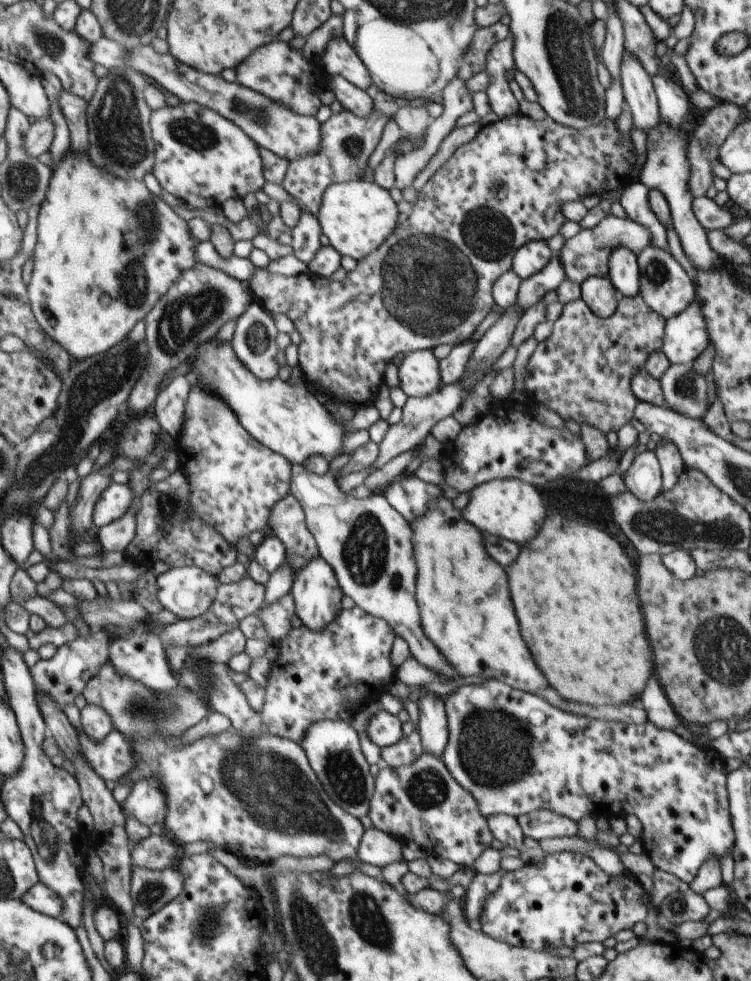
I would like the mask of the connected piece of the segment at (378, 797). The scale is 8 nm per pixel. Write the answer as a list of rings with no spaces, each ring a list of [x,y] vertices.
[[[423,752],[418,760],[415,760],[411,765],[401,766],[398,768],[392,768],[385,765],[381,765],[379,770],[379,775],[375,779],[375,792],[371,798],[370,807],[369,807],[369,817],[373,822],[373,826],[383,830],[388,834],[392,834],[402,845],[408,844],[408,841],[416,843],[422,850],[429,852],[430,855],[441,856],[442,858],[448,858],[452,862],[456,862],[460,868],[470,868],[475,863],[475,860],[492,844],[495,836],[490,830],[487,818],[480,812],[480,809],[477,805],[477,800],[467,791],[462,788],[461,784],[458,784],[454,777],[450,774],[448,767],[445,765],[445,762],[442,760],[442,757]]]

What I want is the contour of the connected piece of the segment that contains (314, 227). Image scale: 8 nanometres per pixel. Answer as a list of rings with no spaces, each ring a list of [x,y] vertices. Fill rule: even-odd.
[[[301,205],[299,207],[301,216],[295,228],[291,229],[291,235],[293,236],[291,246],[296,258],[308,264],[320,250],[320,235],[323,232],[319,220],[313,214],[302,209]]]

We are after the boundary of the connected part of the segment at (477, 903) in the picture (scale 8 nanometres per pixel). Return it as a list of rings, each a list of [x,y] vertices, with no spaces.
[[[500,869],[496,873],[475,873],[473,876],[462,902],[465,917],[470,926],[475,928],[478,927],[479,916],[482,912],[482,908],[484,908],[486,899],[489,894],[496,892],[496,889],[501,883],[501,876],[505,872],[506,871]]]

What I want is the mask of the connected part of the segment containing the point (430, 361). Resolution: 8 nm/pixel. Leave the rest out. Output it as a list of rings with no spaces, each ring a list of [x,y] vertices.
[[[433,350],[408,353],[398,369],[399,387],[409,397],[425,397],[440,390],[439,360]]]

